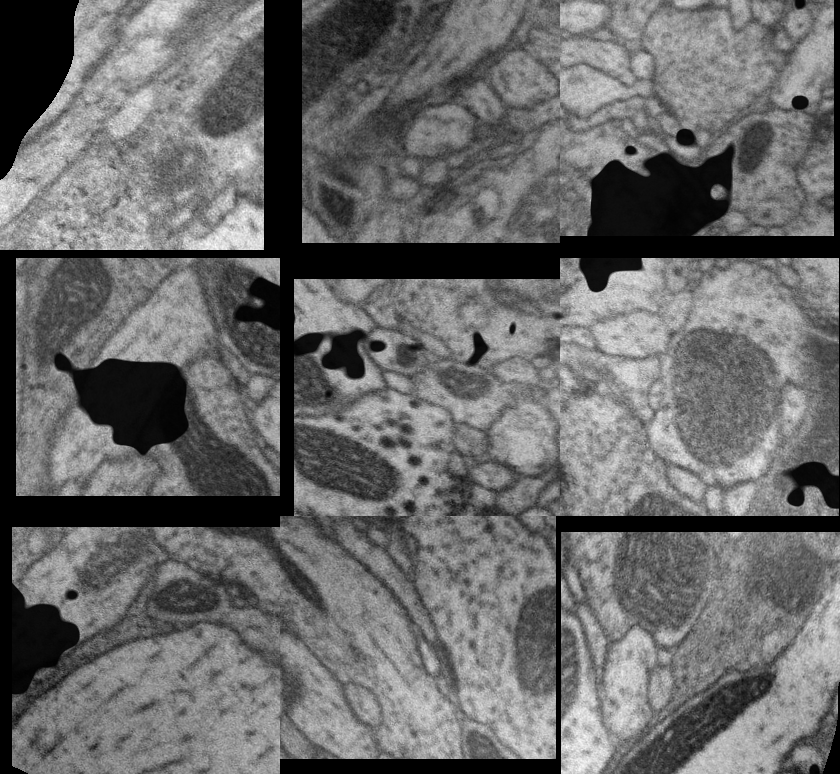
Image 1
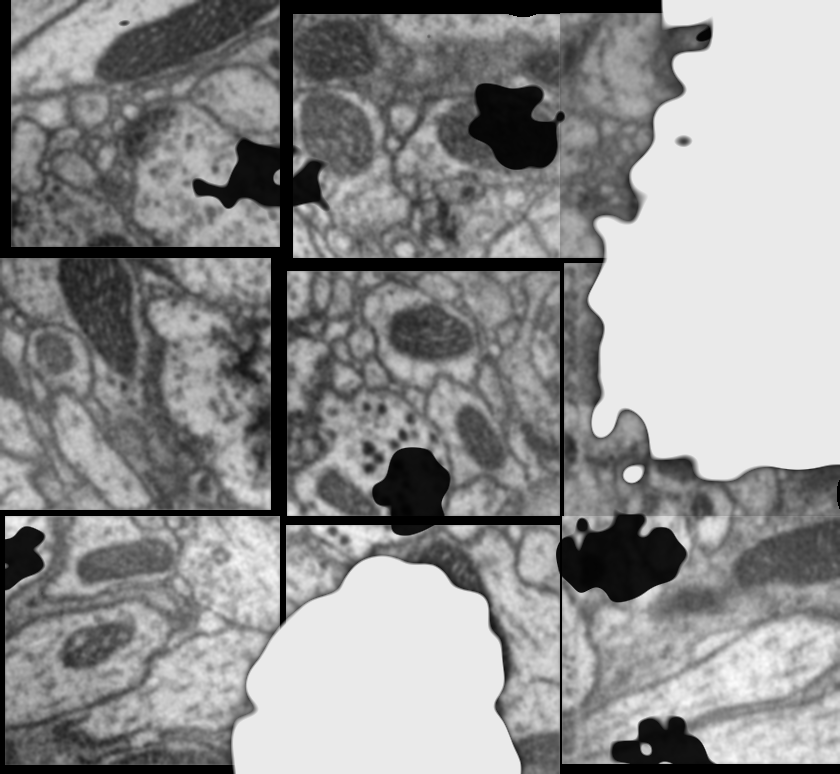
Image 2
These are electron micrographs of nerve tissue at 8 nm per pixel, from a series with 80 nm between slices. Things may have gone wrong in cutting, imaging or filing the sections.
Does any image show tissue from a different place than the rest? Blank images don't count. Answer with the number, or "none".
none

